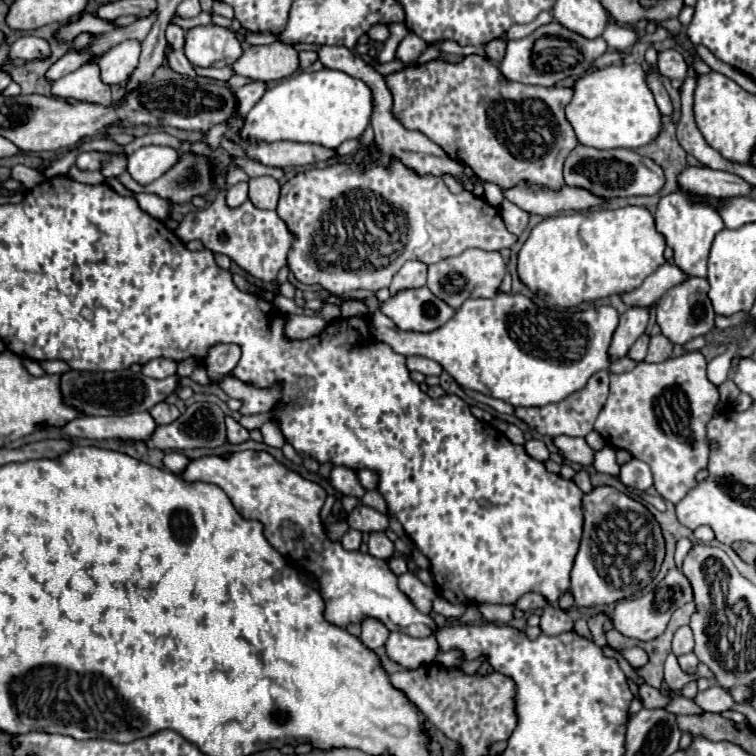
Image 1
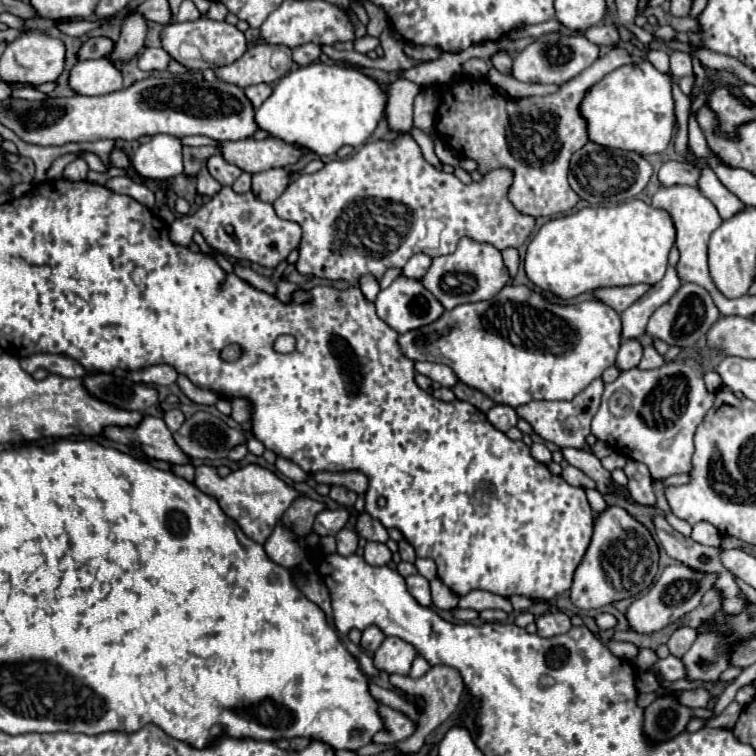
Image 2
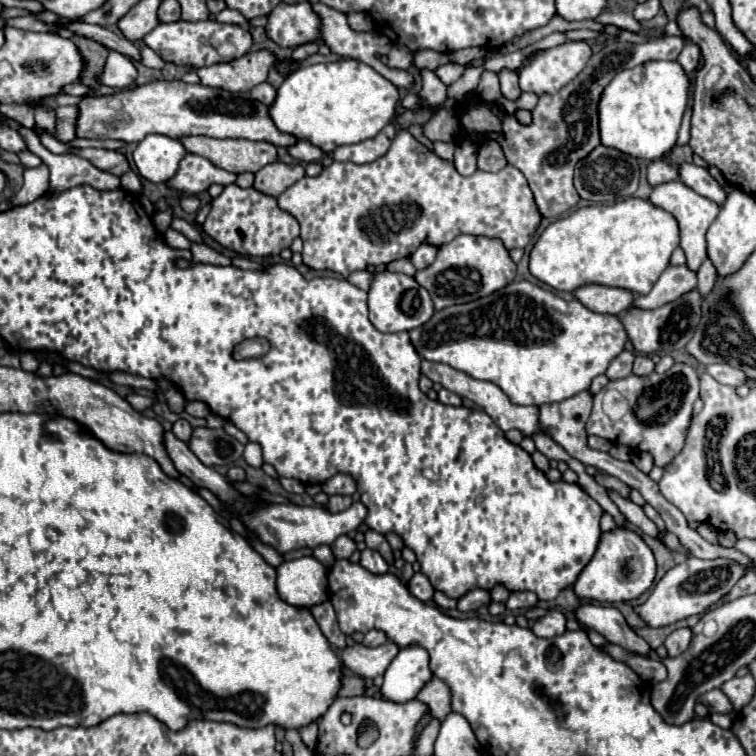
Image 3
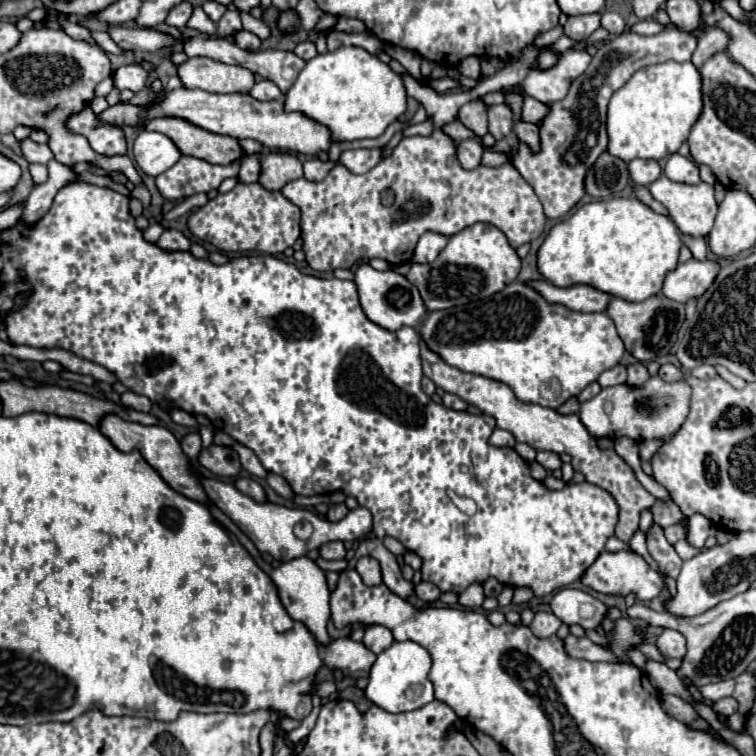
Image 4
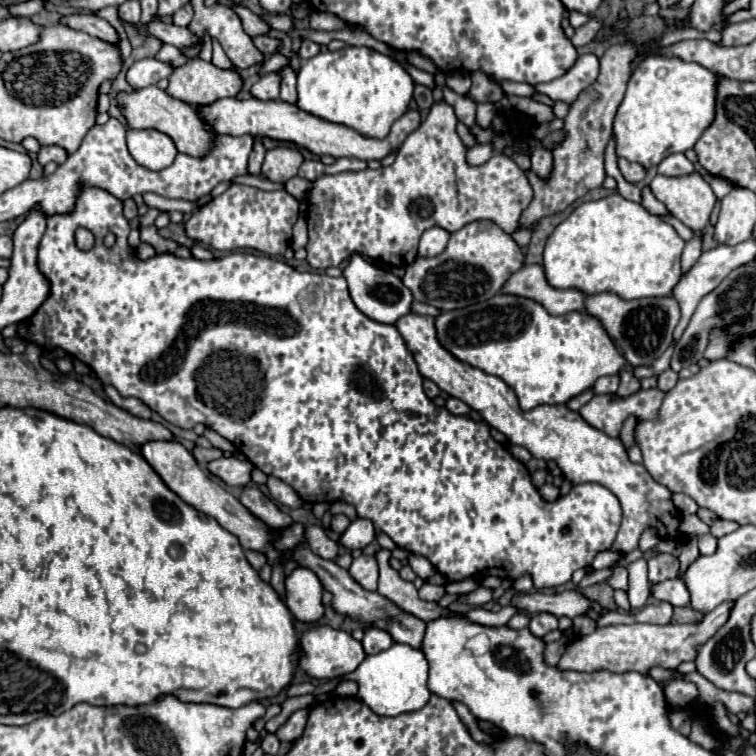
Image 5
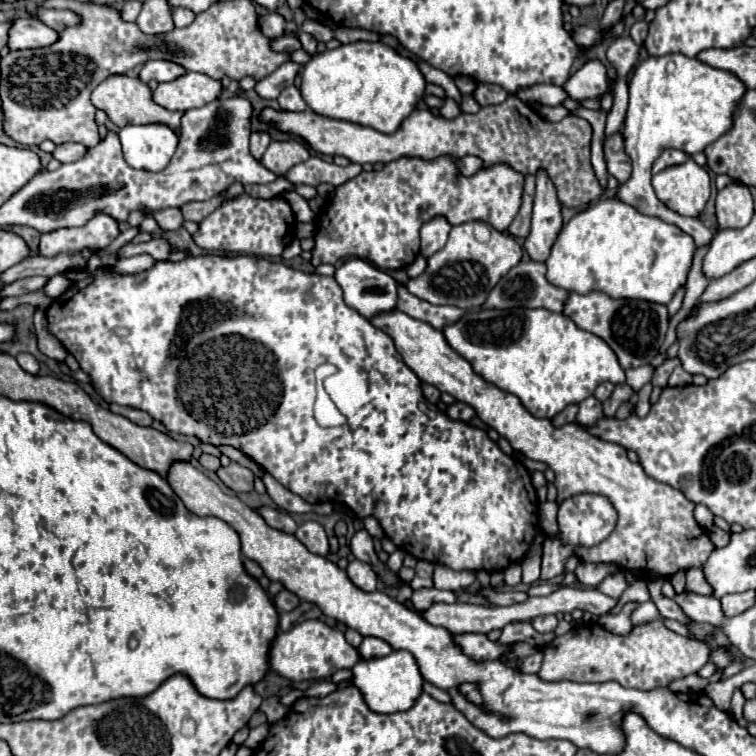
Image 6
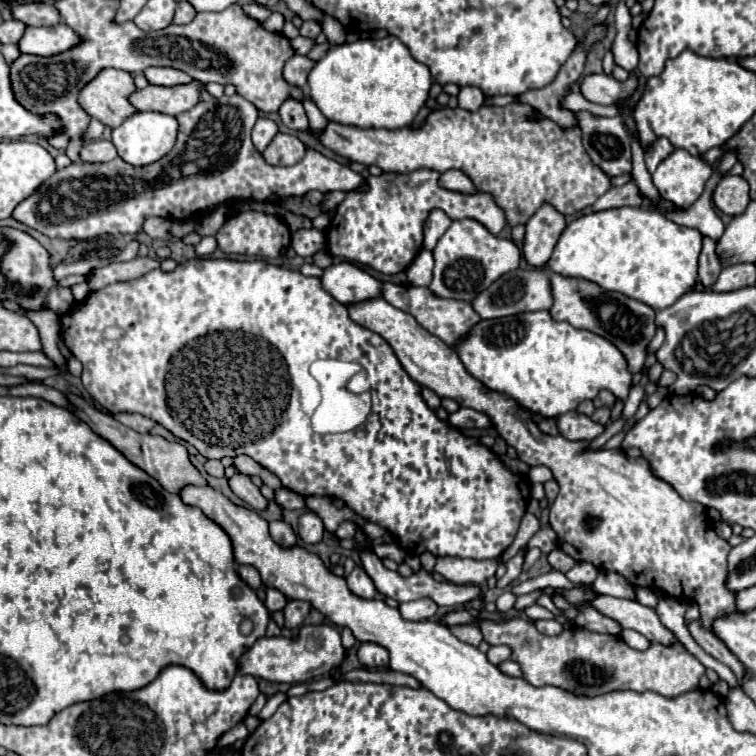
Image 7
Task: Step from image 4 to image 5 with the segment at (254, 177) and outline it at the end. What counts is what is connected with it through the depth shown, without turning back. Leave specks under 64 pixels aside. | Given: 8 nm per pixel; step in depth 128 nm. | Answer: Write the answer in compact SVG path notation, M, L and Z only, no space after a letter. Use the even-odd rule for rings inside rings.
M256 138L254 140L254 146L252 146L252 152L250 152L250 174L258 176L260 174L260 166L264 162L264 154L266 154L266 148L264 144Z

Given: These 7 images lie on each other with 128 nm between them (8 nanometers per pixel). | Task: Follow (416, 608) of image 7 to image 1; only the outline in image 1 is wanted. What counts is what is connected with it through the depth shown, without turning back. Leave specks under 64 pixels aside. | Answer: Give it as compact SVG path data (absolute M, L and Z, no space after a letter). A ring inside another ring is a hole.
M412 572L402 574L402 576L398 578L398 586L400 586L400 590L412 600L412 604L414 604L420 612L430 614L430 610L432 610L432 600L434 600L436 594L438 594L434 588L424 586L424 584L416 578L416 574L412 574Z

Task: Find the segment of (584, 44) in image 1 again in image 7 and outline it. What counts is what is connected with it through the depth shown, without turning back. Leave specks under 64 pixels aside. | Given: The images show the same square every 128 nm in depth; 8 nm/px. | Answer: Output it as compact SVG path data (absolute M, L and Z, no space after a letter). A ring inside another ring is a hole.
M592 74L582 82L582 96L602 106L626 102L636 90L638 90L638 78L634 74L630 74L624 82L618 82L608 74Z

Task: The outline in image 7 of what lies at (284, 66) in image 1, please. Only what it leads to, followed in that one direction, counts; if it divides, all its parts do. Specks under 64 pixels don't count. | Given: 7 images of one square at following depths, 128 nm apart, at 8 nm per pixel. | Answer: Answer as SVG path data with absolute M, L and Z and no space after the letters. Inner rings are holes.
M200 82L184 84L184 86L146 86L144 90L134 90L128 98L130 104L140 112L162 112L170 116L178 116L180 112L190 110L198 102L198 94L202 90Z

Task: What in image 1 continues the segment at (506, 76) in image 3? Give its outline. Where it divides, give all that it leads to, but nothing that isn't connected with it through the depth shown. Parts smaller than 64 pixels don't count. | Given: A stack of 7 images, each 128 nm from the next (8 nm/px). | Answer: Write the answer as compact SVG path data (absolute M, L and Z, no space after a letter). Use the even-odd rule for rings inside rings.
M490 40L488 44L486 44L486 54L488 54L488 58L492 60L492 62L496 62L496 64L500 64L502 62L502 58L504 58L504 52L506 52L506 42L504 40Z

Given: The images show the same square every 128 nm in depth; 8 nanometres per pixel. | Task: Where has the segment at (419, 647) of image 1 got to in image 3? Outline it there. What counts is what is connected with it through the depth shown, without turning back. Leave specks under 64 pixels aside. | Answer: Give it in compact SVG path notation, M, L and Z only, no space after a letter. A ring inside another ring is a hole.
M386 642L376 648L368 648L364 644L346 646L340 654L340 660L346 668L362 678L376 678L382 676L392 658L398 654L398 646L394 642Z

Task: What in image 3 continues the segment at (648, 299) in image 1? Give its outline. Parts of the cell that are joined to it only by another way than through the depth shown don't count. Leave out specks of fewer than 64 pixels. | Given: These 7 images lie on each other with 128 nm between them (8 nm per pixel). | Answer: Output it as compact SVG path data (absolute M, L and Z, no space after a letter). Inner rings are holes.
M600 284L580 286L572 294L588 310L602 312L602 314L614 314L614 316L622 314L634 302L634 296L628 290L600 286Z

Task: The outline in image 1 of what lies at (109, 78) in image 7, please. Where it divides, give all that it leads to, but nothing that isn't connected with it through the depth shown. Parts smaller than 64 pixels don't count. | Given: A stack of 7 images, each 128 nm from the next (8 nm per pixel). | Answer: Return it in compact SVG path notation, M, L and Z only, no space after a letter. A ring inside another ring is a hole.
M248 142L244 148L246 156L254 162L262 162L264 166L310 166L316 162L324 162L330 156L336 156L334 150L328 150L318 144L298 144L298 142Z

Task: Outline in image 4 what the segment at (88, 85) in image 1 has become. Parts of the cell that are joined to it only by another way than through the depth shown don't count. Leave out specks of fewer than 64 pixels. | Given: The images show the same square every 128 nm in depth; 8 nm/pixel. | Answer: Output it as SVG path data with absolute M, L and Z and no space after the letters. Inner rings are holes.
M128 64L128 66L120 66L116 70L116 76L114 76L114 86L124 90L124 88L130 88L132 92L138 92L146 86L148 82L148 70L138 66L138 64Z

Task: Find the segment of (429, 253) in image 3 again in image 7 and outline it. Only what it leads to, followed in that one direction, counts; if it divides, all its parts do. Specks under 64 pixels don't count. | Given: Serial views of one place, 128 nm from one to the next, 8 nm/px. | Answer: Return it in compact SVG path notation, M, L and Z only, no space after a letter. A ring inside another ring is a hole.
M432 210L426 224L424 224L424 246L428 250L432 250L438 242L438 238L448 230L448 226L452 224L452 220L446 216L444 210Z

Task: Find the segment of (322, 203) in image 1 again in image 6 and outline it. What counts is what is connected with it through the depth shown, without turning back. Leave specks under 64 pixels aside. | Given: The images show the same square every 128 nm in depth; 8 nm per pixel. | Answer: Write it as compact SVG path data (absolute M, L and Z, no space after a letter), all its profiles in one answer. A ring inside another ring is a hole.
M450 156L432 162L418 158L394 160L380 172L362 172L336 188L326 212L320 212L320 220L316 220L312 266L362 258L380 270L408 268L418 256L418 232L424 222L434 216L448 218L452 226L468 220L482 220L504 232L518 214L522 192L524 176L506 164L482 168L472 178L464 178L458 174L456 160Z

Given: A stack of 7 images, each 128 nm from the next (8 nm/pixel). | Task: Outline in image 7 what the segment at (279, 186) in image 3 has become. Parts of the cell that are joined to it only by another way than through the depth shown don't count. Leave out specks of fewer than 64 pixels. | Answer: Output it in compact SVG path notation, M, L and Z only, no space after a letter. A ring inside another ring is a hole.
M278 132L268 148L262 152L262 156L272 166L292 166L302 160L304 144L292 134Z

